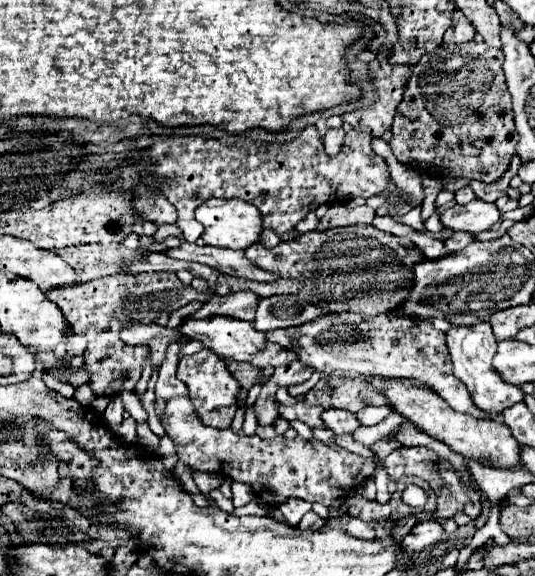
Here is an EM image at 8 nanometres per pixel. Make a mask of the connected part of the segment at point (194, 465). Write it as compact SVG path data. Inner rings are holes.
M186 395L170 397L166 405L170 407L162 413L162 425L166 435L174 441L180 461L194 471L220 473L232 477L232 481L250 485L256 497L268 507L278 507L290 497L330 507L334 499L344 499L357 486L357 481L370 479L376 473L372 459L364 459L338 445L328 447L318 439L276 437L264 441L256 433L246 435L244 431L234 433L232 429L206 427L196 417L194 405ZM228 467L232 467L232 471L226 471Z

